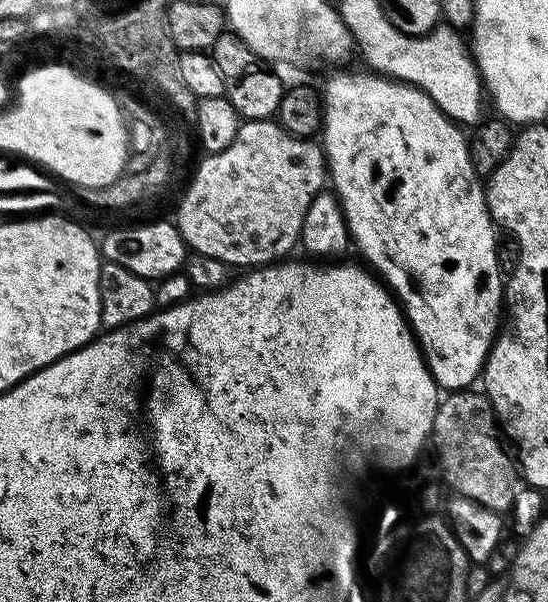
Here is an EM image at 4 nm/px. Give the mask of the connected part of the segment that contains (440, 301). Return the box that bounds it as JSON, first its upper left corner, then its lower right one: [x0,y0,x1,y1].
[323,73,503,391]

